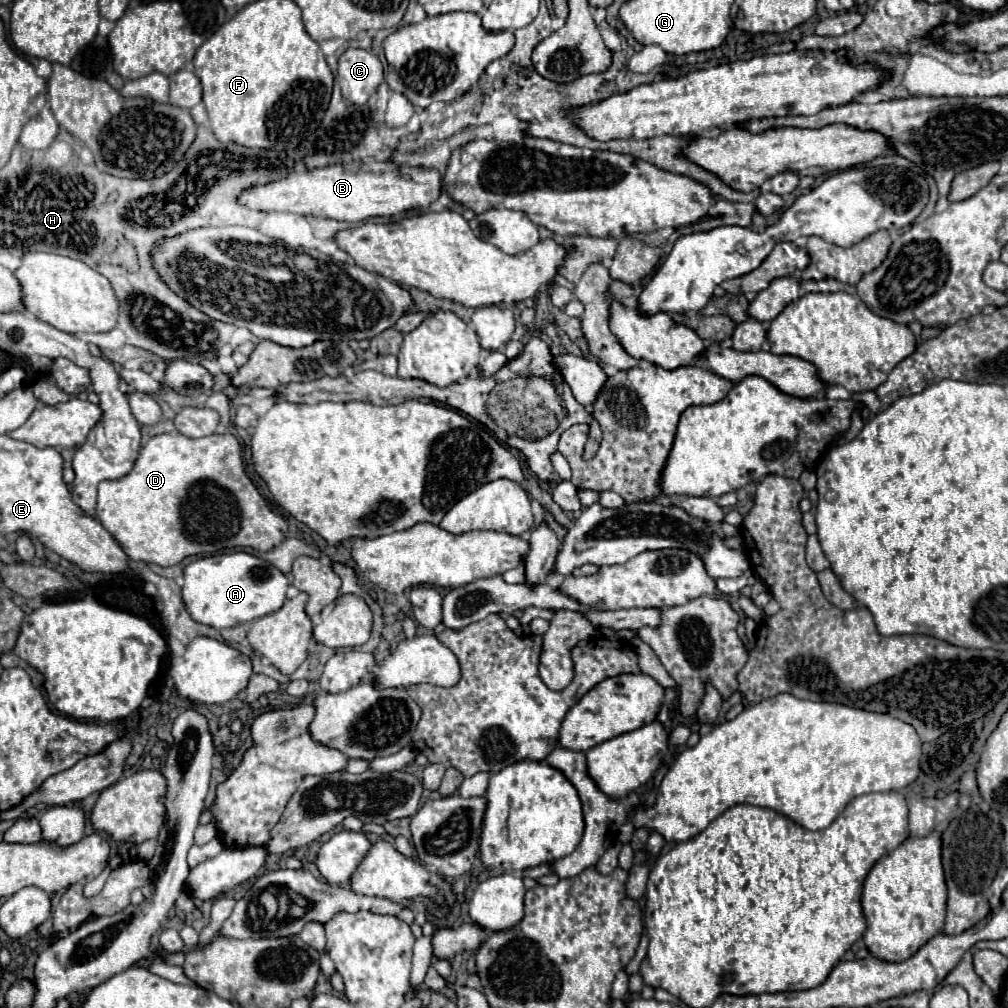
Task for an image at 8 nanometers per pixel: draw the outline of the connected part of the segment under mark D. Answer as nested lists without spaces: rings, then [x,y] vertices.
[[[181,433],[155,435],[141,449],[133,469],[123,479],[99,483],[97,517],[131,561],[157,563],[161,567],[177,565],[189,555],[211,555],[231,547],[269,551],[279,545],[287,533],[287,521],[269,509],[253,481],[247,477],[241,459],[241,443],[233,433],[199,439],[189,439]]]

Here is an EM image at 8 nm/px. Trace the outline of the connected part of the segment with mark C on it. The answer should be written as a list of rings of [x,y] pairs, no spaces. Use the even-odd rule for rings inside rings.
[[[349,47],[339,57],[337,77],[343,97],[355,105],[363,105],[383,81],[383,65],[371,51]]]

